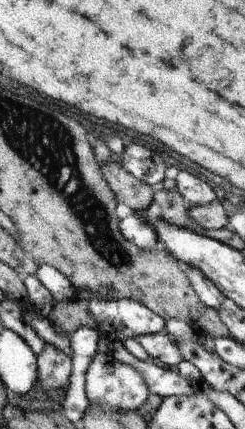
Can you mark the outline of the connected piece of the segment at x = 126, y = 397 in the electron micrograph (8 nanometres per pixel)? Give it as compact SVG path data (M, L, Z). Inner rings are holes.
M96 352L94 354L85 378L86 396L89 404L98 406L100 410L114 408L122 411L137 411L146 402L146 398L150 396L150 390L148 390L144 378L142 378L142 374L136 368L118 362L110 352Z

